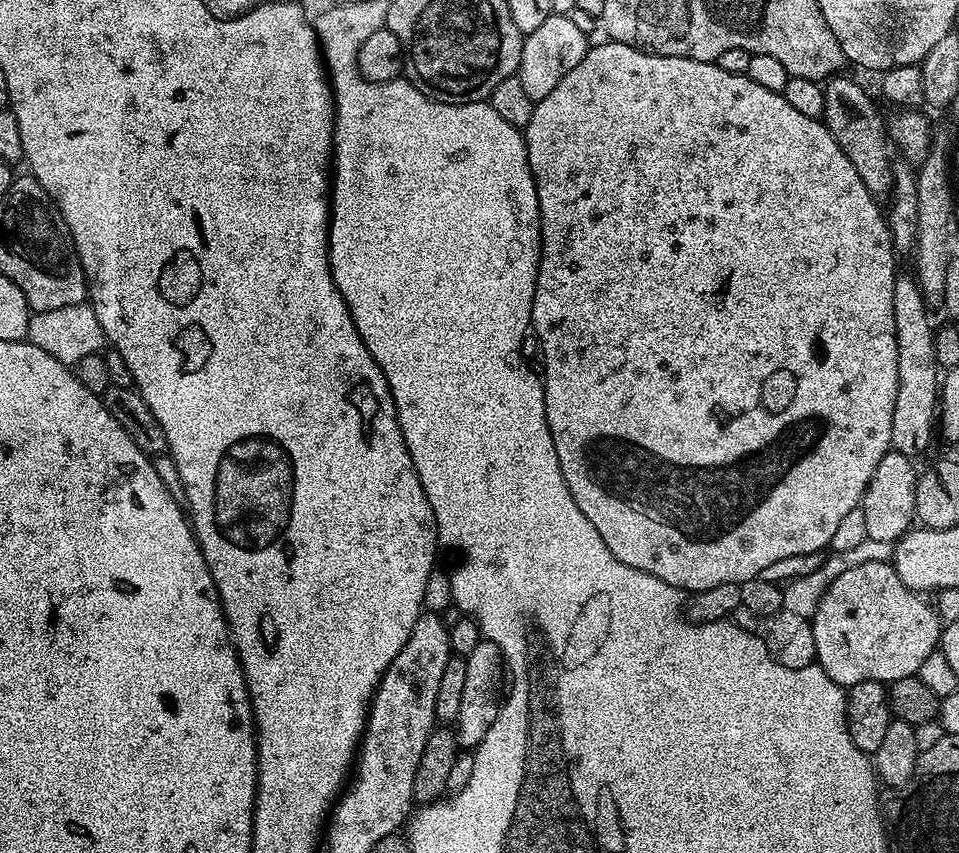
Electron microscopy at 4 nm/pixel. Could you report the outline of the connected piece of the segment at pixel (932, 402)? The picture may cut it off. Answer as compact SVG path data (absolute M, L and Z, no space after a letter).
M897 275L894 282L894 330L898 342L898 394L894 398L894 418L890 421L891 451L919 458L932 442L932 424L938 420L938 393L941 391L942 368L936 365L936 336L928 321L930 305L911 275Z

